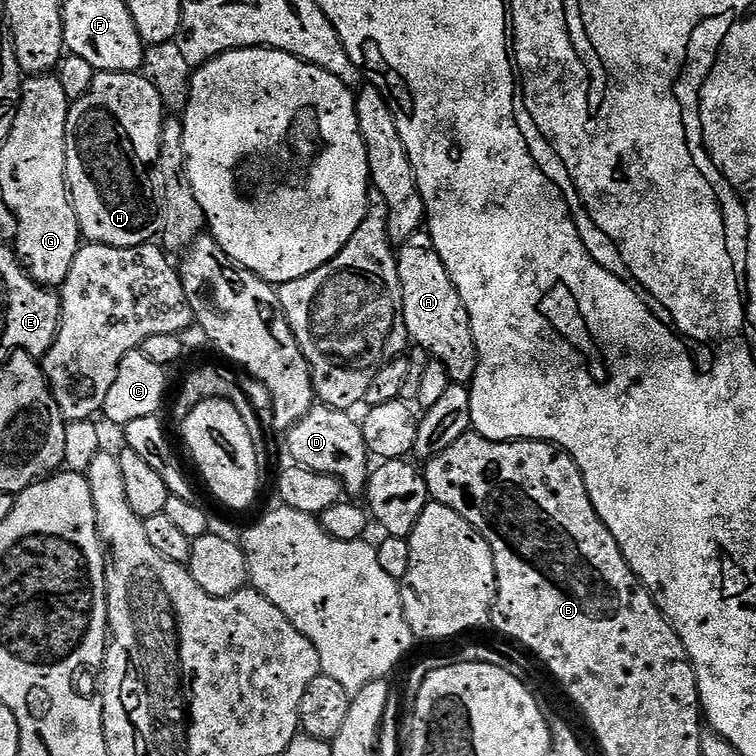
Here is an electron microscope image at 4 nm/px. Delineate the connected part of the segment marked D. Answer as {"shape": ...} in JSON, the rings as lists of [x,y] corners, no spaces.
{"shape":[[[313,406],[305,416],[300,419],[297,424],[293,424],[287,429],[288,436],[288,452],[292,455],[291,463],[301,468],[309,468],[315,472],[322,474],[330,474],[334,478],[340,480],[340,487],[345,493],[348,492],[349,497],[360,498],[365,495],[368,478],[370,475],[370,453],[366,446],[366,438],[360,429],[361,421],[352,417],[351,411],[342,408],[329,408],[327,406]]]}

